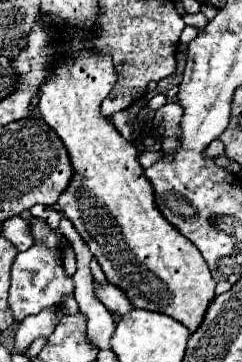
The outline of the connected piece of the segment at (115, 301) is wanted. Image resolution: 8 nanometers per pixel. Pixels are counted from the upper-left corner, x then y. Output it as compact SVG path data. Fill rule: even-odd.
M94 281L94 295L112 313L126 315L126 313L130 313L134 309L134 305L128 301L126 293L120 291L120 287L116 287L116 285L108 283L108 281L104 285L100 285L98 281Z

